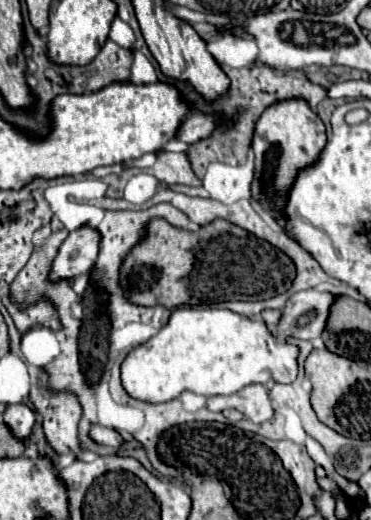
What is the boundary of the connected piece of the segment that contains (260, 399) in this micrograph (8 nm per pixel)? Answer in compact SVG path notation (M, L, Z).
M251 385L251 387L245 387L243 391L233 393L233 395L211 397L207 401L207 407L211 411L237 409L253 423L263 423L273 417L271 399L269 399L269 391L265 385Z

